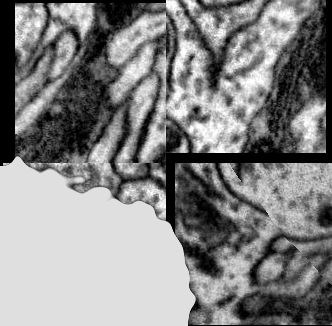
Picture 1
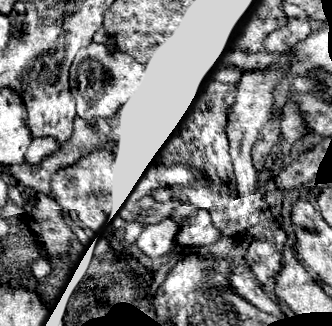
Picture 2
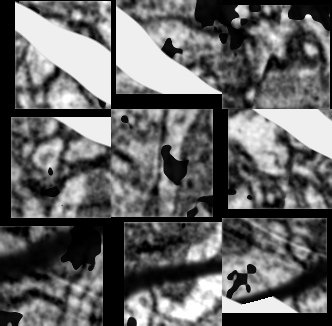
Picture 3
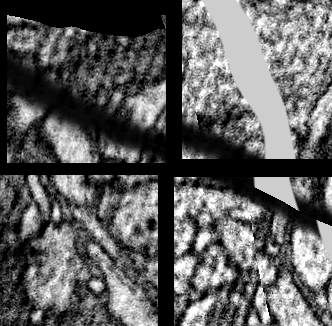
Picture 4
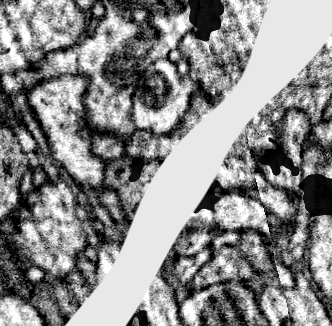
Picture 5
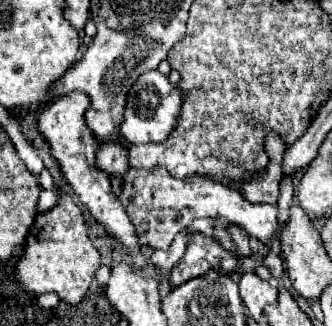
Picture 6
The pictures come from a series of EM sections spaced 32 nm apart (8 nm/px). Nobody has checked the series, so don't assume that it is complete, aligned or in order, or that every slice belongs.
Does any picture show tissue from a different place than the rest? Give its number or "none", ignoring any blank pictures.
1

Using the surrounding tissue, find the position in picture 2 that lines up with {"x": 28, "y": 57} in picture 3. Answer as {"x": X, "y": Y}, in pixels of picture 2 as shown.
{"x": 250, "y": 255}

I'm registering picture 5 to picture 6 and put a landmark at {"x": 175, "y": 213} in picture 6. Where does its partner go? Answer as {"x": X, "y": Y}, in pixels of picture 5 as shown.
{"x": 210, "y": 224}

